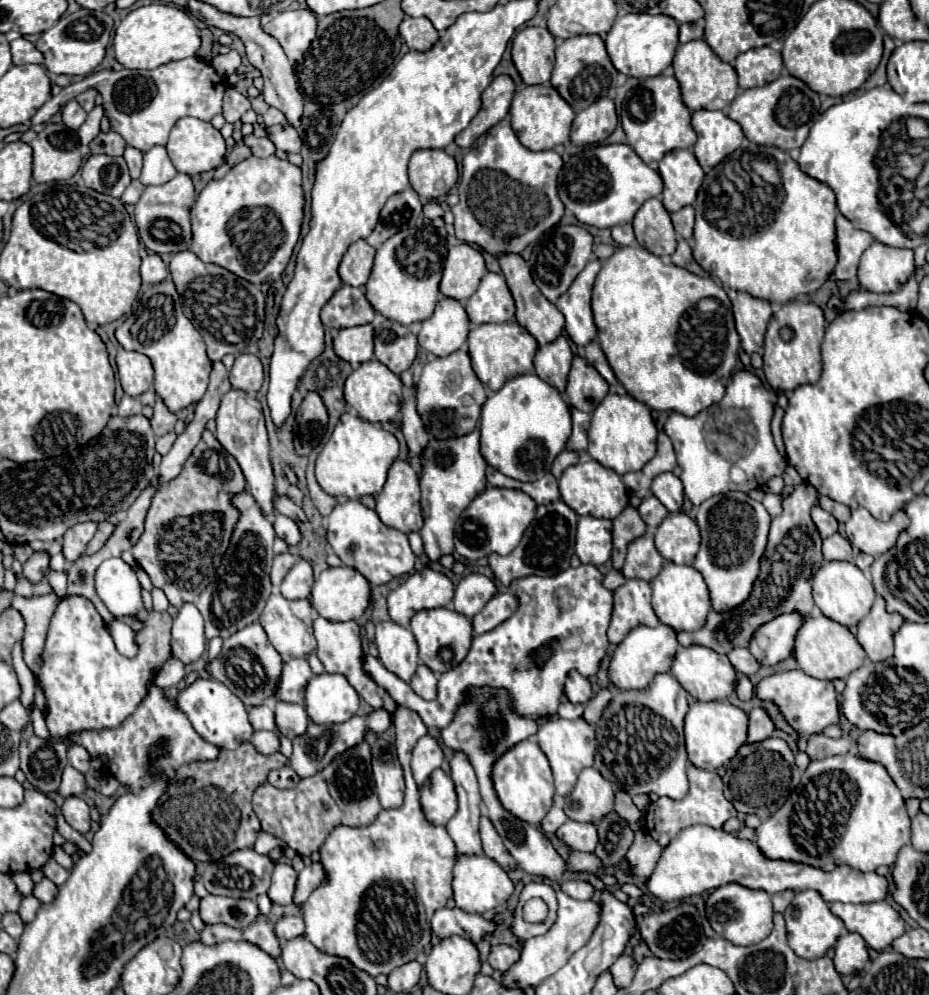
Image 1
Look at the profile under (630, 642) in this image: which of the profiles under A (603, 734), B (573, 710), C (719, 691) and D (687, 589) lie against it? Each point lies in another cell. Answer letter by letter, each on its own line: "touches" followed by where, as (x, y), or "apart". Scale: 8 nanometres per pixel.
A: touches (643, 688)
B: apart
C: touches (674, 657)
D: touches (669, 626)

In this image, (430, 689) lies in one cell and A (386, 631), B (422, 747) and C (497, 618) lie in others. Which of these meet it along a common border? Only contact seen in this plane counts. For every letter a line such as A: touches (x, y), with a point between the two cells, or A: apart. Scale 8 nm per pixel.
A: touches (414, 673)
B: apart
C: apart

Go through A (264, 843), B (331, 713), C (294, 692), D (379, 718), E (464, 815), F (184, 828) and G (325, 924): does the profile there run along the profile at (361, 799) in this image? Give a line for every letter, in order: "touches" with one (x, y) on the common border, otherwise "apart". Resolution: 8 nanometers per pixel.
A: touches (273, 835)
B: apart
C: apart
D: touches (333, 758)
E: apart
F: touches (256, 788)
G: touches (349, 826)

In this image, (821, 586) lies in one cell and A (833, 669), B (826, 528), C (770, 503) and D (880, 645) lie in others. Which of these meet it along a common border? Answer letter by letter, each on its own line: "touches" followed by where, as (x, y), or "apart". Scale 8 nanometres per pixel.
A: touches (835, 620)
B: apart
C: apart
D: touches (867, 612)

